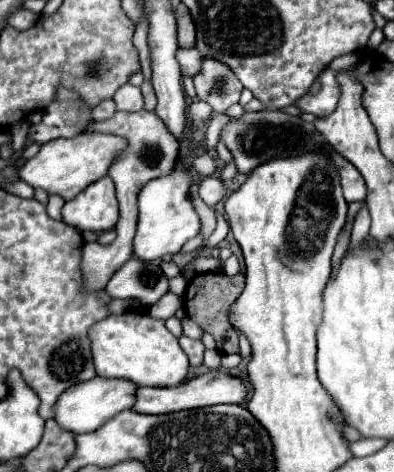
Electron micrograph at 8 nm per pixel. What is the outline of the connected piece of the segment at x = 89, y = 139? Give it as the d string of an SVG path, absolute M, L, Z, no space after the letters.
M77 134L73 138L57 138L41 146L41 150L25 160L19 168L19 180L27 182L33 188L41 188L47 194L57 194L63 200L75 198L81 190L85 190L95 180L107 176L107 168L111 160L125 148L125 140L111 134Z

